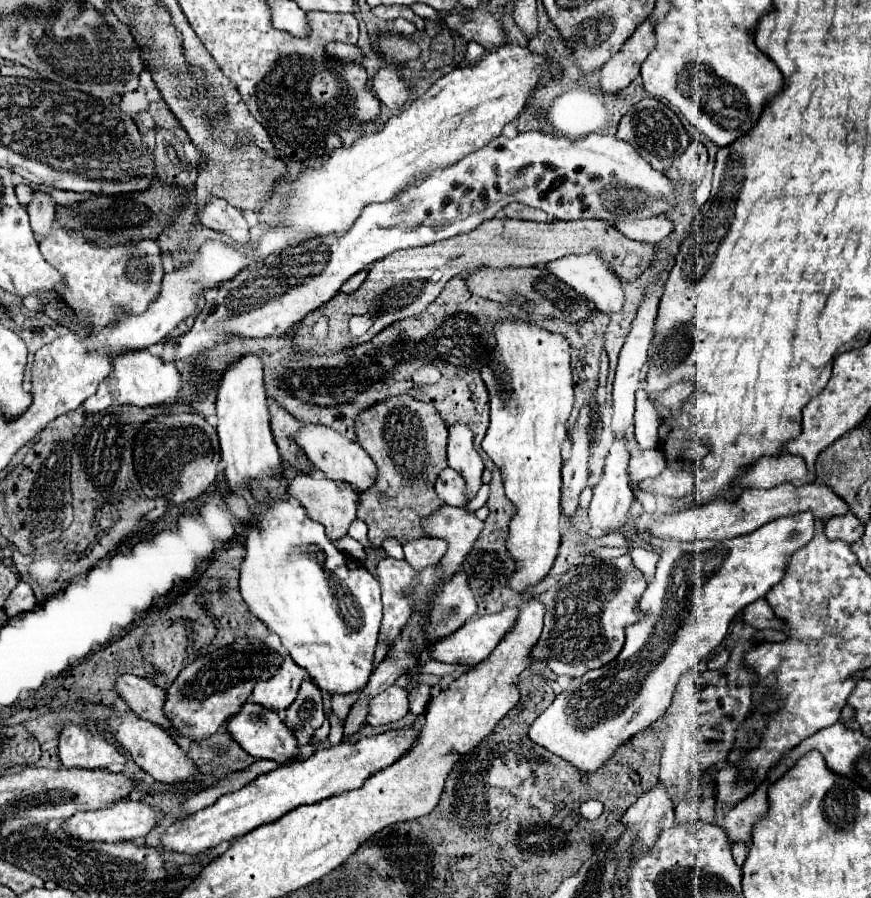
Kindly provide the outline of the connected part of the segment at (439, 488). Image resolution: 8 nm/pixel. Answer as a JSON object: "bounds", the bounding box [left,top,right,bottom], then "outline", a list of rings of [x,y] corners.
{"bounds":[434,467,468,507],"outline":[[[446,467],[446,469],[438,475],[434,489],[436,489],[436,495],[438,495],[446,505],[462,507],[462,505],[468,501],[464,477],[462,477],[458,471],[450,469],[450,467]]]}

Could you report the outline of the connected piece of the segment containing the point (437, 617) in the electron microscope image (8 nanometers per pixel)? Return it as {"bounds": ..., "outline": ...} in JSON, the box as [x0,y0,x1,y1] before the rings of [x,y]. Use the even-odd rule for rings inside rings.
{"bounds":[376,557,478,655],"outline":[[[384,557],[376,565],[376,577],[378,577],[380,589],[382,589],[382,603],[384,603],[384,617],[382,617],[382,627],[380,627],[378,639],[388,645],[388,651],[392,649],[394,641],[402,635],[402,629],[408,625],[408,621],[416,609],[424,615],[424,633],[428,639],[426,639],[426,645],[422,651],[426,655],[428,655],[428,649],[436,641],[458,631],[478,611],[478,603],[470,589],[464,567],[460,567],[452,577],[446,577],[440,563],[428,565],[420,573],[416,573],[408,565],[406,559],[396,561],[392,557]]]}

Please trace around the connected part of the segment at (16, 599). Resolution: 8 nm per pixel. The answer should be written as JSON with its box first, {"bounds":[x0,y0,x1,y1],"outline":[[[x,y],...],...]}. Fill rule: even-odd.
{"bounds":[2,581,36,619],"outline":[[[20,581],[18,587],[6,599],[2,611],[6,613],[6,617],[12,619],[12,617],[18,617],[18,615],[22,615],[26,611],[32,611],[34,605],[36,605],[36,599],[34,599],[34,593],[32,593],[30,585],[24,583],[24,581]]]}

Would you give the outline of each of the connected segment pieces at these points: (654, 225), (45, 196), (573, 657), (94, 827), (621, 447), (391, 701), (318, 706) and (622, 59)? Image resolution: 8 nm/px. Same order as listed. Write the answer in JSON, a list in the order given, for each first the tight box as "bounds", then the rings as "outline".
[{"bounds":[608,217,672,245],"outline":[[[648,217],[648,219],[632,219],[632,221],[608,221],[612,227],[616,227],[622,235],[644,241],[650,245],[660,243],[664,237],[670,235],[672,223],[666,217]]]},{"bounds":[26,191,56,237],"outline":[[[34,191],[34,197],[28,203],[26,211],[28,211],[28,217],[30,217],[32,231],[40,237],[40,235],[46,235],[46,231],[52,225],[52,219],[54,219],[54,213],[56,213],[56,201],[52,199],[50,193]]]},{"bounds":[530,555,644,677],"outline":[[[630,555],[572,565],[556,585],[534,595],[546,607],[546,615],[544,631],[532,647],[530,659],[546,661],[550,671],[568,677],[582,677],[586,671],[608,665],[624,647],[626,627],[642,621],[638,603],[644,591],[644,573],[632,565]]]},{"bounds":[62,801,162,843],"outline":[[[118,801],[104,809],[96,811],[78,811],[70,819],[62,823],[62,831],[70,837],[82,839],[82,841],[104,841],[104,843],[118,843],[118,841],[130,841],[136,837],[144,837],[156,823],[160,823],[162,813],[156,813],[154,807],[140,803],[140,801]]]},{"bounds":[590,437,634,533],"outline":[[[614,437],[608,457],[604,461],[604,471],[600,475],[600,481],[592,487],[592,501],[590,501],[590,523],[596,531],[606,533],[606,527],[610,527],[610,523],[618,523],[618,519],[624,519],[634,495],[632,489],[628,485],[628,461],[630,461],[630,451],[628,451],[628,439],[626,437]]]},{"bounds":[368,685,408,725],"outline":[[[392,685],[368,701],[368,725],[386,725],[402,719],[408,713],[408,691]]]},{"bounds":[286,681,326,729],"outline":[[[304,681],[300,685],[298,697],[286,709],[286,721],[294,729],[302,729],[302,727],[318,729],[324,723],[324,719],[326,719],[326,715],[322,709],[322,695],[320,695],[318,687],[310,681]]]},{"bounds":[600,21,654,95],"outline":[[[644,21],[634,35],[622,45],[622,49],[600,69],[600,89],[606,95],[616,95],[632,83],[640,73],[640,65],[646,55],[654,49],[654,27]]]}]

